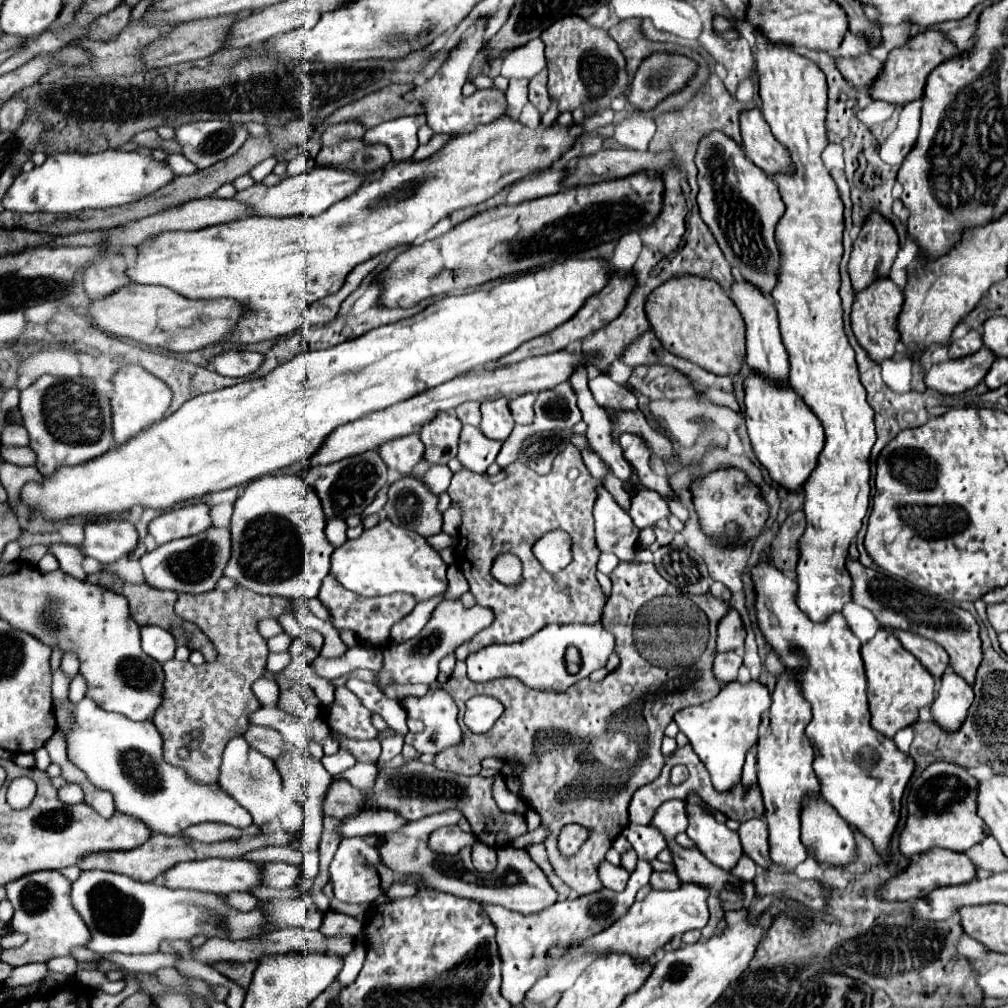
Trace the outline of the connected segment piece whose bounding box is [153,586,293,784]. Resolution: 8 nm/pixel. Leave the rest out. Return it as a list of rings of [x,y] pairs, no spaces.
[[[235,586],[229,592],[211,590],[203,594],[179,594],[179,600],[175,604],[177,616],[183,620],[195,622],[201,630],[207,630],[209,640],[213,642],[217,650],[217,660],[213,664],[203,664],[203,672],[187,672],[187,662],[177,662],[174,658],[163,664],[165,670],[165,694],[163,704],[153,716],[153,724],[159,728],[163,736],[163,750],[165,760],[181,766],[187,770],[187,774],[193,780],[201,780],[205,784],[217,782],[219,776],[219,764],[221,754],[231,738],[244,735],[250,722],[249,715],[260,708],[260,703],[255,698],[251,684],[263,676],[266,669],[266,661],[269,654],[267,641],[261,638],[257,632],[257,624],[263,618],[277,618],[287,612],[293,606],[291,600],[281,596],[263,596],[255,594],[243,586]]]

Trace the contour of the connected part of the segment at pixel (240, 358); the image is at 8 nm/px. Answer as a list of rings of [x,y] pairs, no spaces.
[[[227,350],[219,356],[213,356],[209,360],[209,368],[217,370],[221,376],[233,376],[233,378],[243,378],[255,372],[263,362],[263,354],[257,352],[247,352],[247,350]]]

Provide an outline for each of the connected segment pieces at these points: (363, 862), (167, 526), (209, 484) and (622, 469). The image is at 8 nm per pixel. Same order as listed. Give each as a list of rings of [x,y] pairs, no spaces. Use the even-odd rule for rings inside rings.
[[[345,838],[337,852],[335,858],[329,866],[331,874],[331,886],[333,894],[337,900],[347,902],[347,904],[373,904],[385,890],[393,884],[395,876],[389,868],[383,868],[379,860],[379,852],[375,852],[375,842],[373,838]]]
[[[191,504],[163,512],[159,518],[149,522],[149,534],[155,536],[157,544],[165,544],[177,538],[195,536],[213,526],[209,516],[209,504]]]
[[[569,258],[543,270],[505,280],[489,292],[477,290],[461,296],[445,296],[407,320],[375,328],[373,332],[327,350],[301,352],[263,378],[243,380],[235,386],[187,400],[177,412],[159,420],[155,428],[147,428],[143,436],[135,436],[135,440],[129,440],[123,448],[113,448],[113,452],[107,452],[87,464],[59,468],[59,472],[45,478],[43,484],[25,484],[21,500],[29,504],[35,514],[43,514],[51,520],[69,516],[93,518],[125,512],[135,504],[167,510],[179,502],[267,476],[273,470],[311,458],[335,428],[359,420],[365,414],[385,410],[459,374],[495,362],[533,336],[551,332],[559,324],[567,322],[589,296],[597,294],[607,284],[611,272],[607,264],[607,260]]]
[[[579,366],[571,374],[571,386],[575,388],[579,396],[579,410],[583,414],[583,420],[587,424],[587,438],[591,448],[603,458],[603,462],[611,468],[611,472],[623,482],[623,488],[627,490],[629,496],[633,496],[629,478],[631,478],[631,466],[625,462],[621,454],[621,446],[611,440],[611,430],[609,430],[609,416],[603,408],[599,408],[591,396],[591,390],[587,386],[587,372],[585,366]]]

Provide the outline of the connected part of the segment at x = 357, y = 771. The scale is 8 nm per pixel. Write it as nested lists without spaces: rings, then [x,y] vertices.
[[[355,764],[351,770],[333,776],[333,780],[347,780],[349,784],[358,788],[371,788],[377,776],[377,766],[375,764]]]

